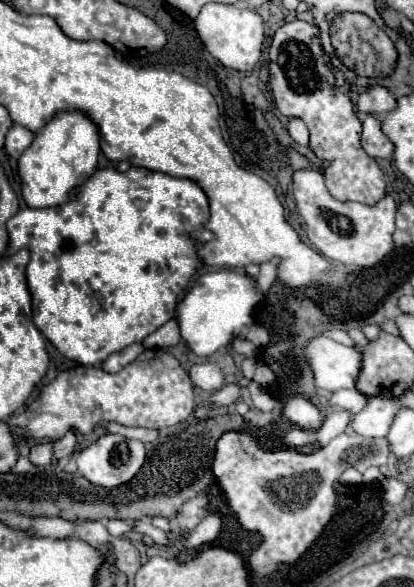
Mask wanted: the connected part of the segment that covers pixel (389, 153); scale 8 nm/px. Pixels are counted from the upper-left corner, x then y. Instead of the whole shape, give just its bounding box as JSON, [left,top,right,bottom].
[361,115,393,159]

